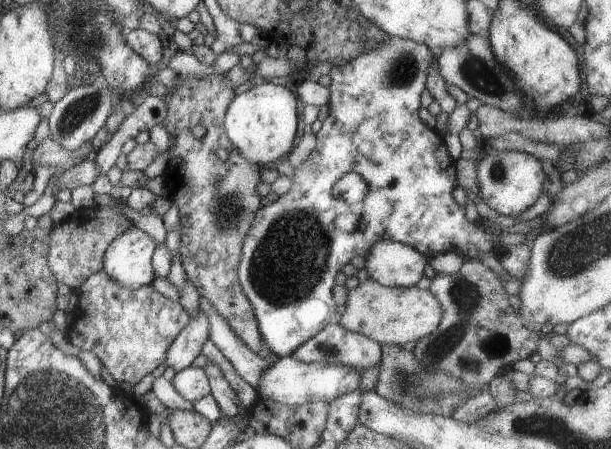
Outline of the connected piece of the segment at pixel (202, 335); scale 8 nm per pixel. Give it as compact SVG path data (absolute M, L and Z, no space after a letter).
M199 305L198 315L189 321L167 349L164 365L179 372L192 364L201 355L204 342L209 338L210 321Z

